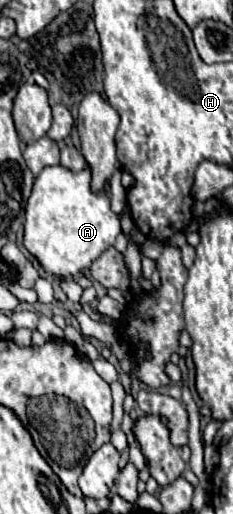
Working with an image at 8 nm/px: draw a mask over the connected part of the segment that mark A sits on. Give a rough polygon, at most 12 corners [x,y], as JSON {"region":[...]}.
{"region":[[42,169],[24,247],[70,277],[122,233],[92,169]]}

